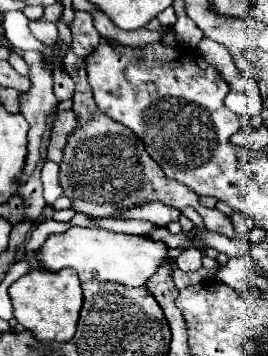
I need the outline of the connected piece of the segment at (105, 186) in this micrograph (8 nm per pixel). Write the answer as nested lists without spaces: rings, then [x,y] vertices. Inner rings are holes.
[[[70,50],[64,58],[64,68],[70,74],[70,78],[76,82],[76,92],[74,92],[74,112],[78,118],[76,130],[68,134],[66,146],[64,146],[64,156],[60,162],[60,186],[64,188],[64,196],[72,200],[72,210],[78,214],[86,216],[96,216],[96,218],[108,218],[116,216],[122,212],[128,212],[134,206],[146,204],[146,202],[164,202],[172,208],[184,210],[186,206],[194,206],[198,214],[204,220],[204,226],[210,232],[224,234],[228,238],[234,238],[234,224],[230,218],[226,218],[222,212],[216,208],[204,208],[198,202],[198,194],[186,188],[184,184],[176,184],[174,180],[166,178],[166,174],[160,170],[160,166],[150,158],[146,152],[142,140],[134,136],[134,132],[112,118],[104,116],[94,102],[92,88],[86,80],[86,68],[84,60],[76,58],[74,52]]]

